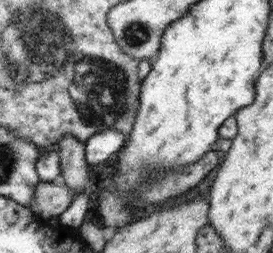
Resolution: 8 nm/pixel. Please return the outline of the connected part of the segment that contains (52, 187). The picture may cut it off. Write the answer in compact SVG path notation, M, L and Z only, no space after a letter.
M55 179L50 182L39 182L35 198L28 208L34 217L46 221L51 217L57 218L64 214L71 206L72 200L72 189L61 183L61 180Z

